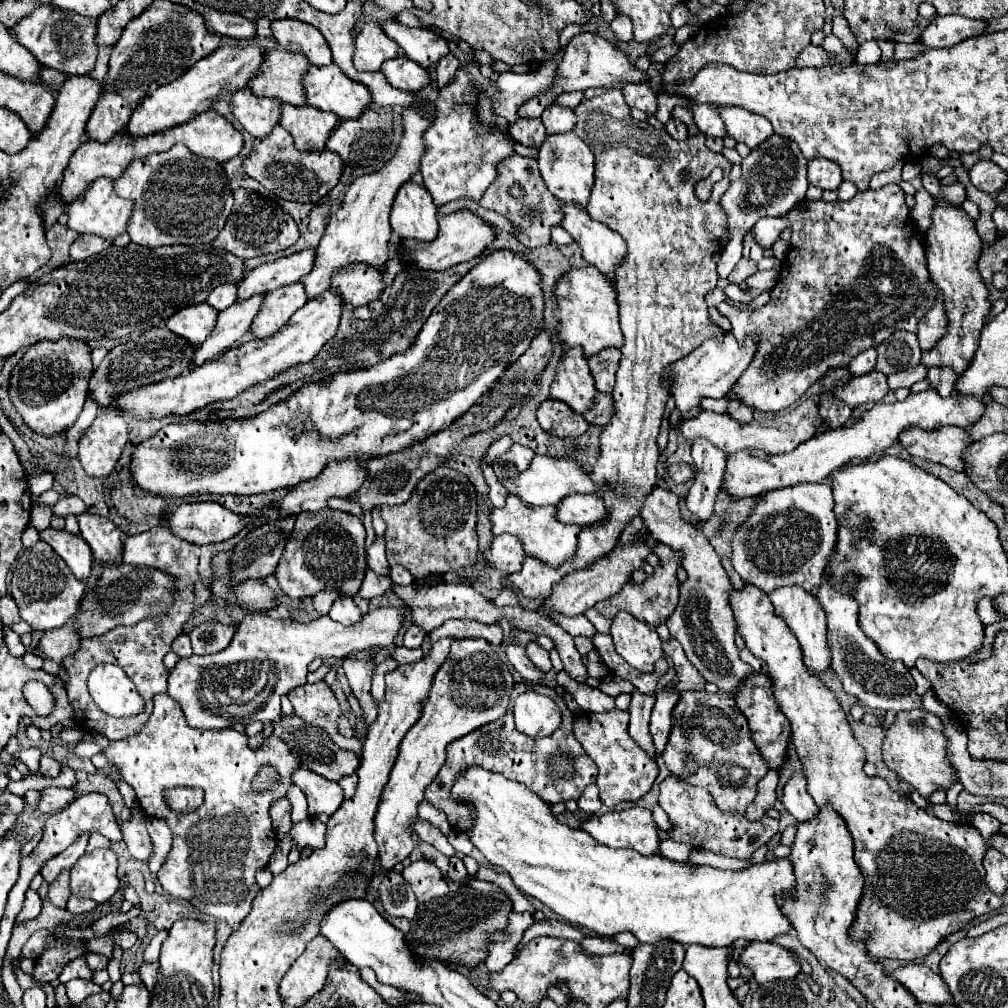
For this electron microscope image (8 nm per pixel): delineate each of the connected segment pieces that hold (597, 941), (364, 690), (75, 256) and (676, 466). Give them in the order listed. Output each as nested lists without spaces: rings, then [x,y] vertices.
[[[587,936],[586,945],[581,945],[589,954],[607,955],[613,953],[628,953],[629,950],[614,941],[601,939],[597,936]]]
[[[344,659],[344,671],[346,671],[346,677],[350,681],[350,689],[360,703],[366,727],[370,727],[378,715],[376,703],[374,703],[372,693],[370,693],[370,677],[372,677],[374,669],[376,669],[376,665],[372,661]]]
[[[78,235],[78,239],[70,247],[70,261],[68,263],[78,263],[94,253],[104,251],[110,245],[112,245],[112,241],[104,241],[98,235]]]
[[[672,463],[672,465],[668,467],[668,473],[670,473],[670,477],[672,477],[676,483],[686,483],[686,481],[690,481],[690,479],[694,477],[696,469],[694,469],[692,465],[686,465],[686,463]]]

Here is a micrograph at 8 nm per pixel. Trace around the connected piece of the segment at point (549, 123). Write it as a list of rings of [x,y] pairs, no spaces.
[[[550,105],[546,107],[546,111],[542,113],[542,123],[546,127],[548,133],[564,133],[564,131],[572,131],[576,125],[576,115],[570,107],[562,107],[562,105]]]

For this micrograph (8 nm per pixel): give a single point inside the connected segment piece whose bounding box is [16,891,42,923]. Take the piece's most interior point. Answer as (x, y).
(32, 905)

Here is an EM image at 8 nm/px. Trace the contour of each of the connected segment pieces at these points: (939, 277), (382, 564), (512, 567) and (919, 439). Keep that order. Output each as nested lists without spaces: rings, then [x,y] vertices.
[[[944,197],[934,199],[932,225],[926,231],[926,261],[930,279],[942,291],[944,311],[948,319],[948,331],[930,351],[922,353],[922,363],[926,367],[952,367],[958,375],[970,365],[974,351],[978,349],[980,331],[986,325],[986,319],[992,311],[988,301],[988,289],[976,269],[976,263],[982,253],[982,241],[976,233],[974,221],[964,213],[962,207],[950,205]]]
[[[376,535],[374,543],[368,547],[368,567],[378,575],[388,575],[390,567],[384,553],[384,537]]]
[[[506,533],[492,537],[490,547],[484,551],[486,565],[504,573],[516,573],[522,567],[524,557],[526,553],[522,549],[522,543]]]
[[[912,427],[910,431],[904,431],[900,439],[900,445],[904,445],[910,455],[940,463],[954,471],[964,469],[960,451],[968,443],[968,433],[960,427],[940,427],[938,431],[922,431],[920,427]]]

